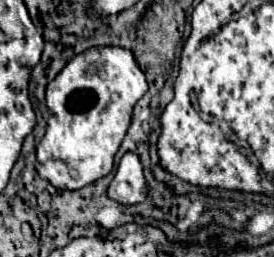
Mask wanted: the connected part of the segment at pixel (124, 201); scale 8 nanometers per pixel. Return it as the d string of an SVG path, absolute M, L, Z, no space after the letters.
M125 153L119 161L117 173L109 185L109 197L121 205L135 205L147 197L147 181L139 155Z

